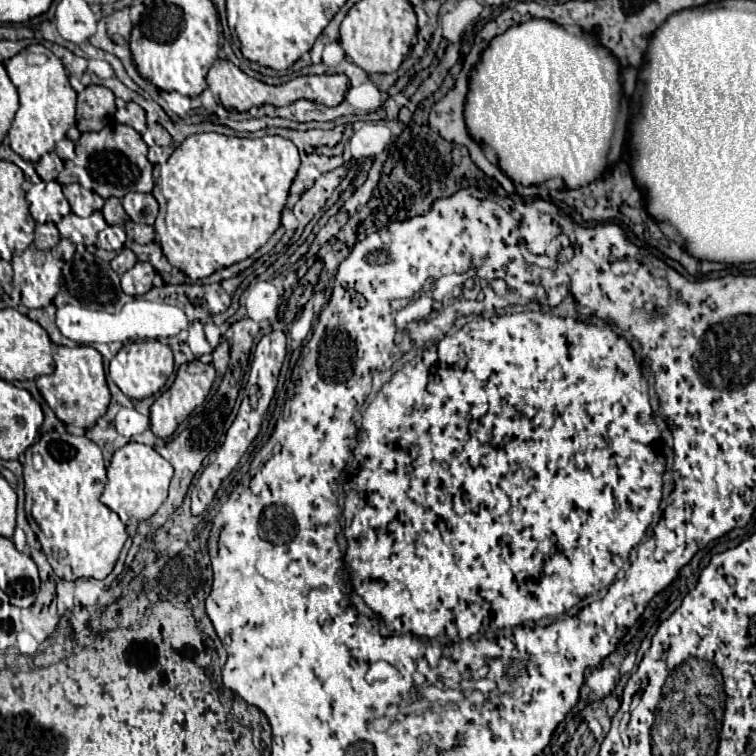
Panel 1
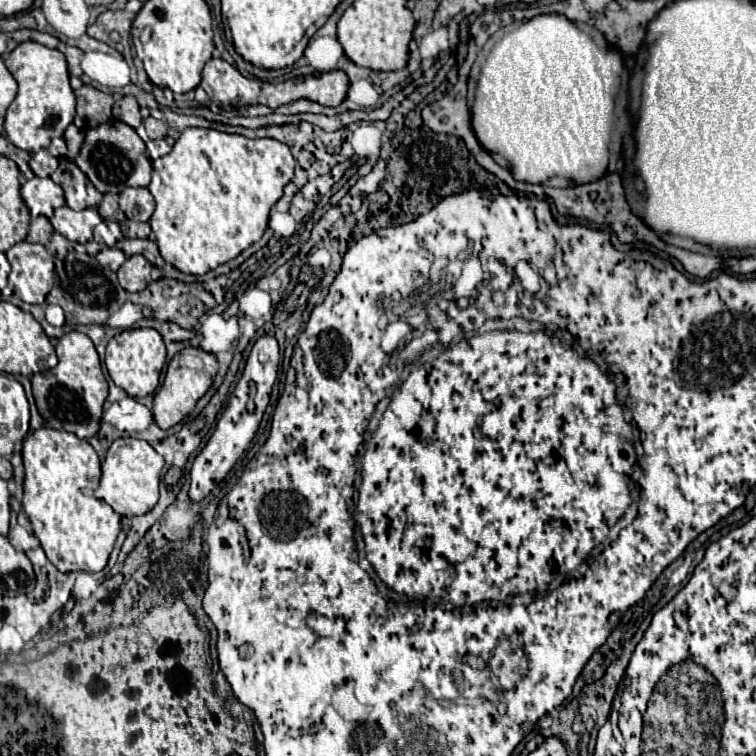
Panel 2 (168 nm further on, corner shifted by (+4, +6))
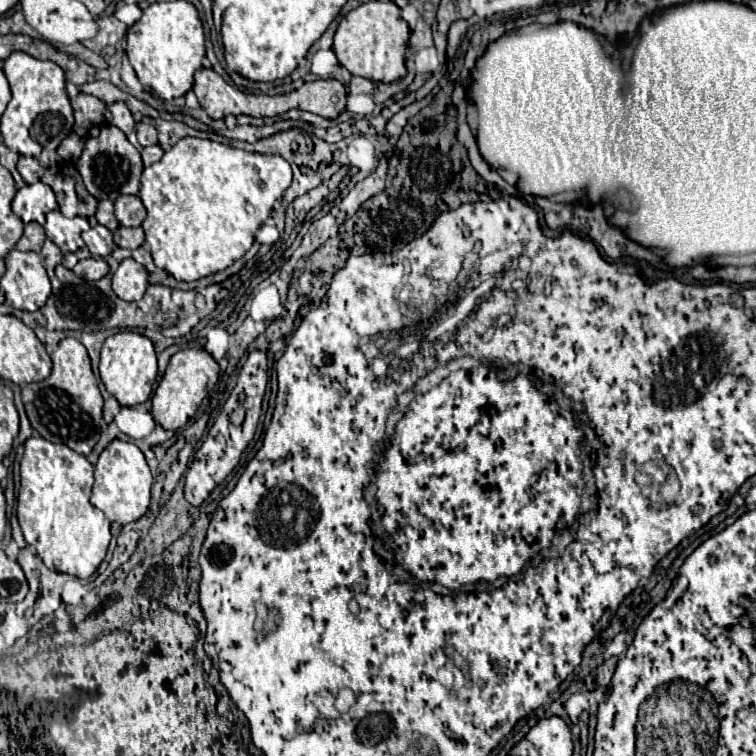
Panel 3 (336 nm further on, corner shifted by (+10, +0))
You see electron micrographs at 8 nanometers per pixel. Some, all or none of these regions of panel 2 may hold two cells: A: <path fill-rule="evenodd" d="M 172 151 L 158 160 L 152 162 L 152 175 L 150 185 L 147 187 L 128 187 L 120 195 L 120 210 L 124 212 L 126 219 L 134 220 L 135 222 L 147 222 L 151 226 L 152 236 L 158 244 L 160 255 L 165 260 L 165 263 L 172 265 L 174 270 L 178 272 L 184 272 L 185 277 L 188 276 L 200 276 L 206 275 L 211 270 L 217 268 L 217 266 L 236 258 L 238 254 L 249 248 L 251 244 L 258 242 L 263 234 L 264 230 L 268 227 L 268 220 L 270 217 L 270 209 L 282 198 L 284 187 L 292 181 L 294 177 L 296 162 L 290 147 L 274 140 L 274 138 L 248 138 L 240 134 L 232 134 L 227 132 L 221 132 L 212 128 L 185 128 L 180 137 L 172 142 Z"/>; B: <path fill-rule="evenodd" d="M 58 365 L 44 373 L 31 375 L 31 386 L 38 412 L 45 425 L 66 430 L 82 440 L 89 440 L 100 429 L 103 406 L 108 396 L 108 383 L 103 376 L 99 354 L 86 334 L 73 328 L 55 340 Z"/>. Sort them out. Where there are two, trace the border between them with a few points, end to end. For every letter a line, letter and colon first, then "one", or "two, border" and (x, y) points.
A: two, border (147, 187), (154, 201), (154, 209), (147, 220), (148, 222)
B: one

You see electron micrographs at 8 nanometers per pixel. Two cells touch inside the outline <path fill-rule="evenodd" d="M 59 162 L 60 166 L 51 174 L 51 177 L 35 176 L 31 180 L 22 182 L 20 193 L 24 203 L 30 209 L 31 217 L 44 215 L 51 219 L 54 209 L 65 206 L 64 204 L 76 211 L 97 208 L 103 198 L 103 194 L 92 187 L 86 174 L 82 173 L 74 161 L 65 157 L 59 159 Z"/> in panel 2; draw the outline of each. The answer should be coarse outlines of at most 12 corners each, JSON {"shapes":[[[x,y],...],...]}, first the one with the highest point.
{"shapes":[[[69,157],[51,178],[76,211],[97,208],[103,194]],[[51,177],[22,182],[20,193],[31,217],[51,219],[66,204],[62,187]]]}

